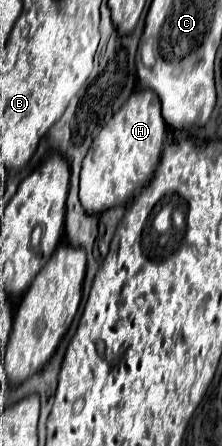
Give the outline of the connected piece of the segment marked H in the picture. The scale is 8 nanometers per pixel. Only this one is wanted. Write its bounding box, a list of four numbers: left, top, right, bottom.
[79,89,165,213]

